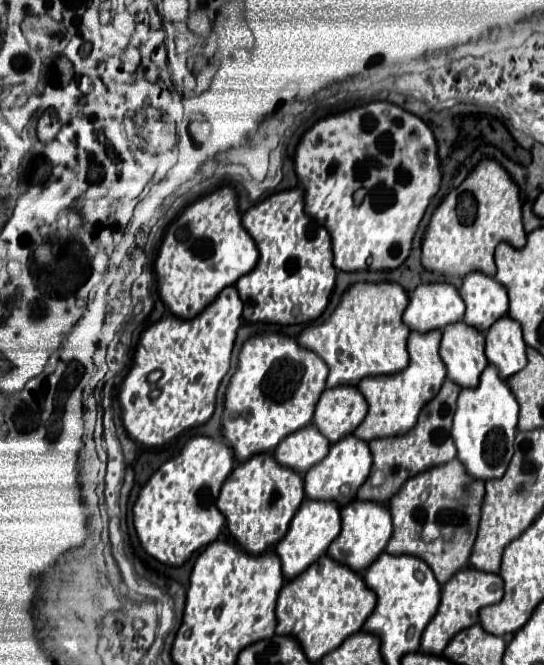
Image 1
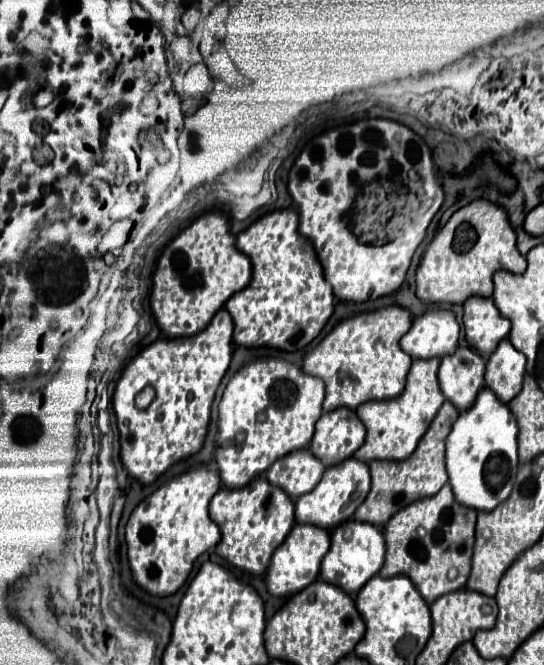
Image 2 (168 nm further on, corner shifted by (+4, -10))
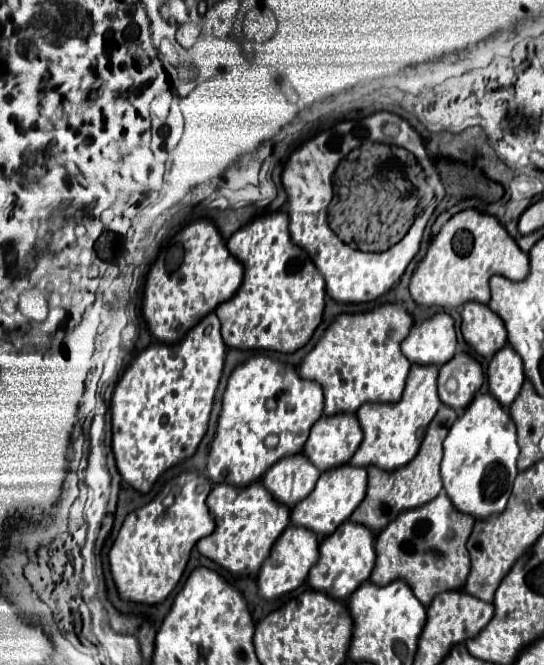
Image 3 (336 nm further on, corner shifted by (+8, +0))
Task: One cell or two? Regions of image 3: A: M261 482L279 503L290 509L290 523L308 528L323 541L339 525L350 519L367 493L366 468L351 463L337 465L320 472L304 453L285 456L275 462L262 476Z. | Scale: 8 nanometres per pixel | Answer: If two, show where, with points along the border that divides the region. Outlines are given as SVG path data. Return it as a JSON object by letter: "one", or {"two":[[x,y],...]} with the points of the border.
{"A":{"two":[[322,472],[310,492],[289,508]]}}

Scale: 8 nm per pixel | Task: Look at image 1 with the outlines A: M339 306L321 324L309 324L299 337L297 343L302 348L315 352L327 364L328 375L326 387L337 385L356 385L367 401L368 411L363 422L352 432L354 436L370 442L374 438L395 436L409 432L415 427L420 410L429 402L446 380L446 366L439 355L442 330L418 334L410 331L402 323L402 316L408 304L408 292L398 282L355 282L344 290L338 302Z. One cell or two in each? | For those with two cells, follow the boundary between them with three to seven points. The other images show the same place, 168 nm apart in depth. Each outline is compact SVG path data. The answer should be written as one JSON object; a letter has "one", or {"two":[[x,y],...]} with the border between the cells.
{"A":{"two":[[410,331],[406,339],[408,363],[402,369],[394,373],[367,375],[355,384]]}}

